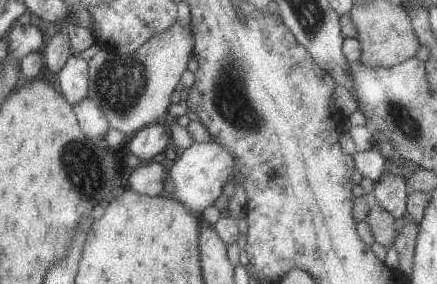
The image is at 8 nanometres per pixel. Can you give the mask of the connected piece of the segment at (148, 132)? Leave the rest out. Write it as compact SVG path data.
M159 120L151 125L146 125L132 135L130 143L128 143L128 149L136 157L151 162L158 154L162 156L162 153L168 149L170 137L171 134L164 127L163 121Z

